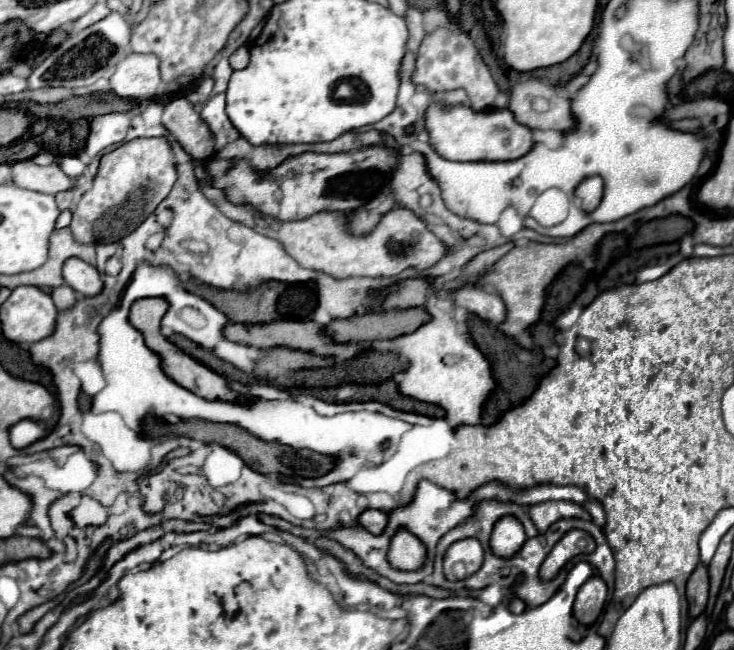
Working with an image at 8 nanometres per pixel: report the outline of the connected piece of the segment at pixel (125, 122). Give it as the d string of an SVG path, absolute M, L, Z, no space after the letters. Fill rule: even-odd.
M113 112L113 114L105 114L105 116L93 118L91 132L89 132L87 146L85 146L87 158L91 160L101 150L119 144L125 138L127 128L129 128L129 116L127 114Z

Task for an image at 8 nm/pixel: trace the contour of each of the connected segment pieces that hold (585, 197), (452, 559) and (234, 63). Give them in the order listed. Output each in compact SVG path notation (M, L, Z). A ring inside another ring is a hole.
M591 176L585 178L577 188L575 188L575 196L581 198L581 210L583 212L591 212L599 206L601 198L603 198L603 178L601 176Z
M465 538L449 546L443 560L445 578L451 582L465 580L481 568L483 548L475 538Z
M241 46L239 50L235 50L235 52L231 54L229 62L231 62L231 68L233 68L233 70L243 70L243 68L247 68L249 48L247 48L247 46Z

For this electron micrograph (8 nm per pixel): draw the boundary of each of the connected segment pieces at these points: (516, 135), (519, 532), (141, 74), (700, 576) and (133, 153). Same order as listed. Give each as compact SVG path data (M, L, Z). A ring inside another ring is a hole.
M431 106L425 114L425 128L437 154L457 162L507 162L529 154L535 144L533 132L515 122L515 116L509 110L473 112L469 106Z
M505 516L493 528L491 550L493 554L499 554L499 558L511 558L511 554L515 554L515 550L519 550L525 540L527 536L521 522L513 516Z
M129 54L117 64L111 90L121 98L137 98L139 106L147 106L151 96L161 90L159 58L155 54Z
M699 564L687 582L687 602L689 602L689 616L691 618L697 618L705 610L707 594L709 594L707 568L703 564Z
M171 134L165 138L135 138L105 154L101 158L93 188L83 194L77 210L73 212L69 230L73 232L75 242L119 242L147 216L151 216L153 210L167 198L177 180L173 166L173 144L175 138Z

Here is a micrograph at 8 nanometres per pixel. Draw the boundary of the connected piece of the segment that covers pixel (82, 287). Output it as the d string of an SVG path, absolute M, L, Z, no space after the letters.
M69 258L63 266L65 282L79 294L79 296L95 296L103 292L103 280L99 270L79 258Z

